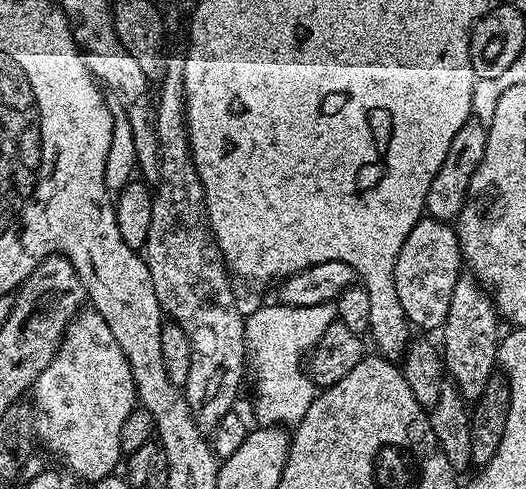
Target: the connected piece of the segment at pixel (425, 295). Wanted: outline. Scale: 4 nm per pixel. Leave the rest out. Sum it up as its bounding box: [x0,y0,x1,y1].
[391,216,463,332]

